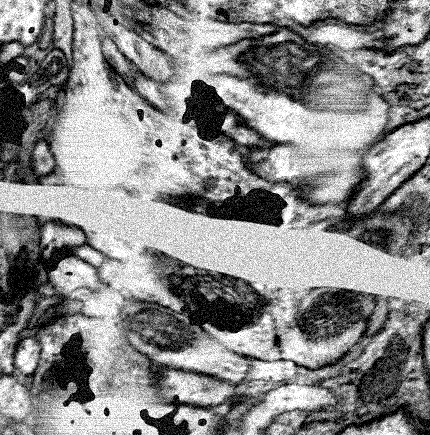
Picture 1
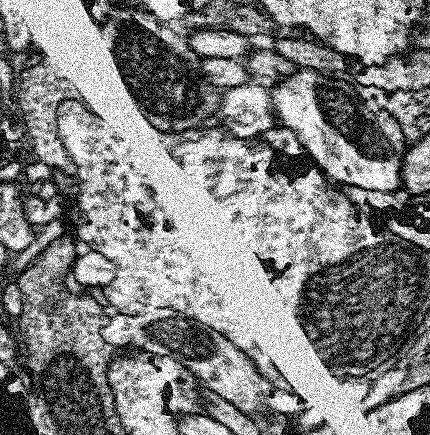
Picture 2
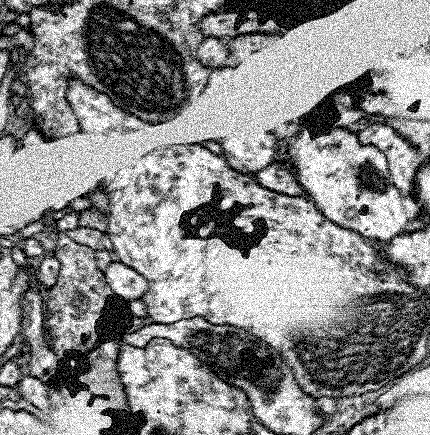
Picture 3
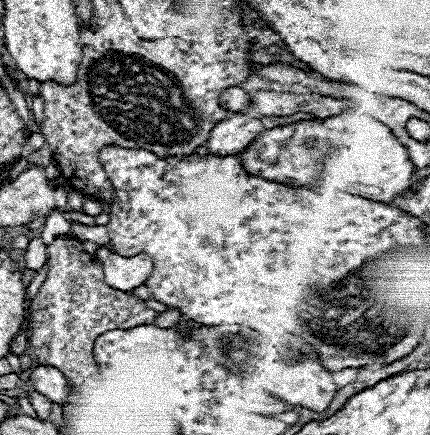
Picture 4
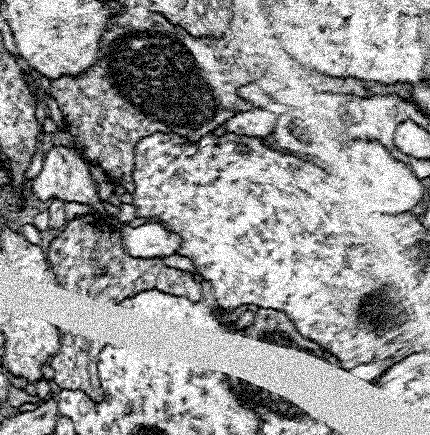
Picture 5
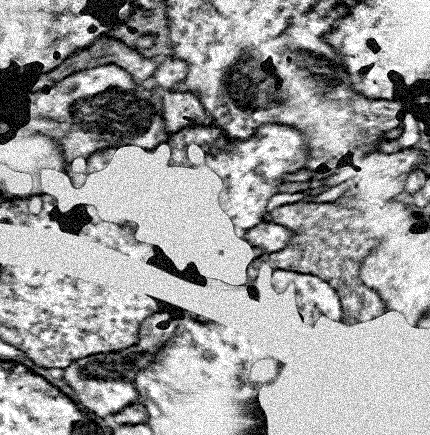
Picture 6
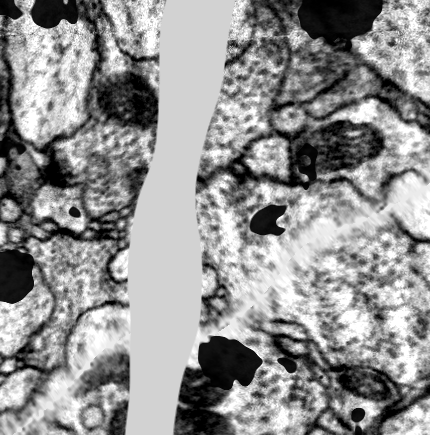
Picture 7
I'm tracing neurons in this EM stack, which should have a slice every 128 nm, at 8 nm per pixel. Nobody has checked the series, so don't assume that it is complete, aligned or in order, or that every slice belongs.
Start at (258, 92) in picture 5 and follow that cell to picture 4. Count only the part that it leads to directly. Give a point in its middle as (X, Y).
(235, 99)

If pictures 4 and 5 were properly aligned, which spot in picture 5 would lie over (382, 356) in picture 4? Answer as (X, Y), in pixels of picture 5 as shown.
(386, 352)

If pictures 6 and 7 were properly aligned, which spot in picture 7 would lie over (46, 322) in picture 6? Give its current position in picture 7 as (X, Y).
(403, 327)

